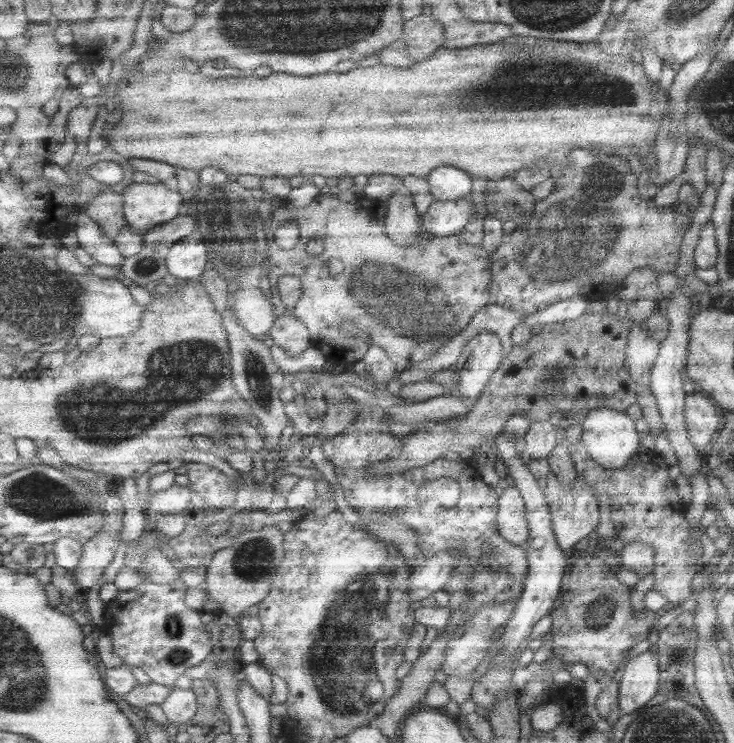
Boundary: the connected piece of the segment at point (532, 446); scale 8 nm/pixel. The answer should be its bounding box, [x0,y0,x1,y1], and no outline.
[523,422,561,464]

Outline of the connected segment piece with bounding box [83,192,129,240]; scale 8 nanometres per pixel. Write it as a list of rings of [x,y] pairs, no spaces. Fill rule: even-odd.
[[[105,192],[101,194],[87,210],[83,210],[93,222],[101,224],[107,238],[115,240],[129,224],[125,216],[125,200],[119,192]]]

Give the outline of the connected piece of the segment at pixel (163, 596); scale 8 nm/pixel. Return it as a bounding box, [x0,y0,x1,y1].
[105,580,215,690]

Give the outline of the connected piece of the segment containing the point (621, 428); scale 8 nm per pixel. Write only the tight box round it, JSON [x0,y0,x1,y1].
[583,410,637,470]

